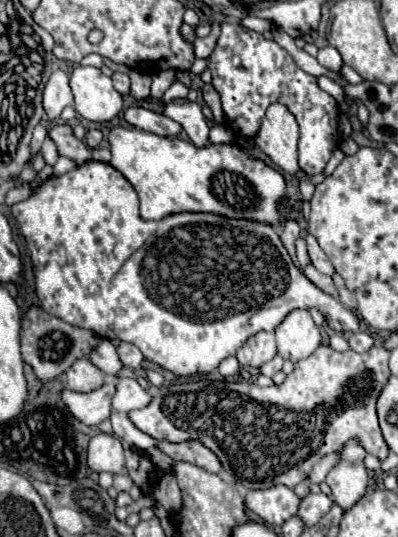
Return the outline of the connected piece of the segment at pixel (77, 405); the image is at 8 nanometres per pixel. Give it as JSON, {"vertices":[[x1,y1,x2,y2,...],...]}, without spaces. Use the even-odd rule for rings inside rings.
{"vertices":[[103,385,89,393,77,393,63,389,61,397,67,409,85,425,99,425,111,415,111,397,115,393,115,385]]}

